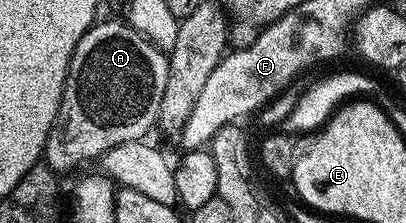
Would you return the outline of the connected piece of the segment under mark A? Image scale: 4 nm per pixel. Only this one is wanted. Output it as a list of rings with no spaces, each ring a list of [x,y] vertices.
[[[96,22],[77,41],[67,66],[67,76],[63,82],[63,96],[59,102],[59,112],[51,124],[51,132],[43,147],[42,158],[56,173],[71,171],[90,159],[97,160],[107,151],[123,142],[142,140],[150,127],[156,126],[161,105],[161,93],[165,93],[168,56],[158,51],[141,33],[137,33],[126,22]]]

